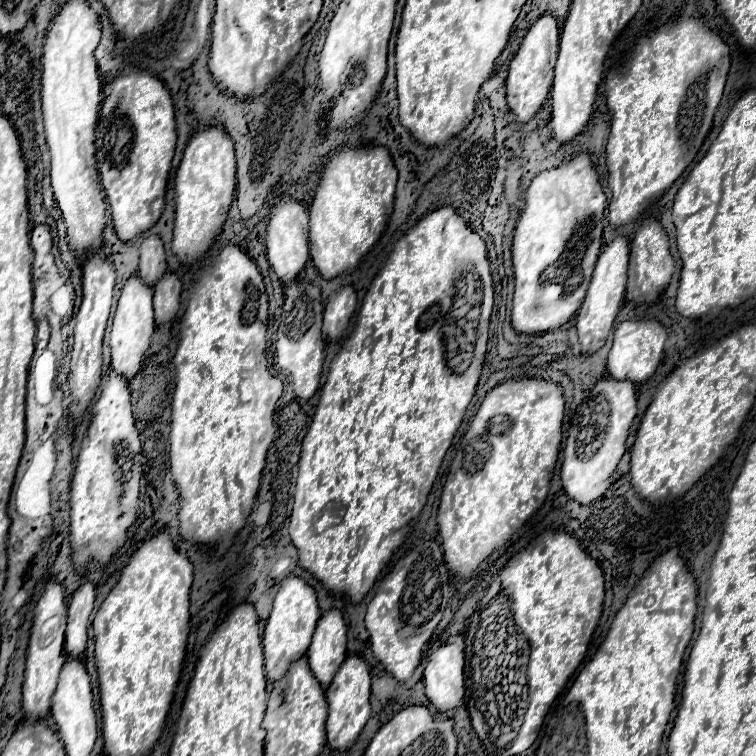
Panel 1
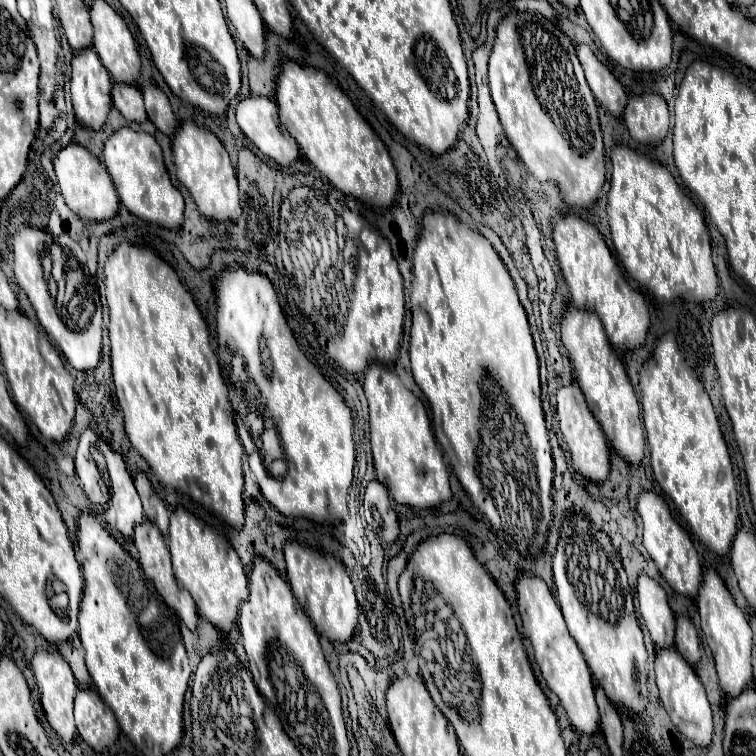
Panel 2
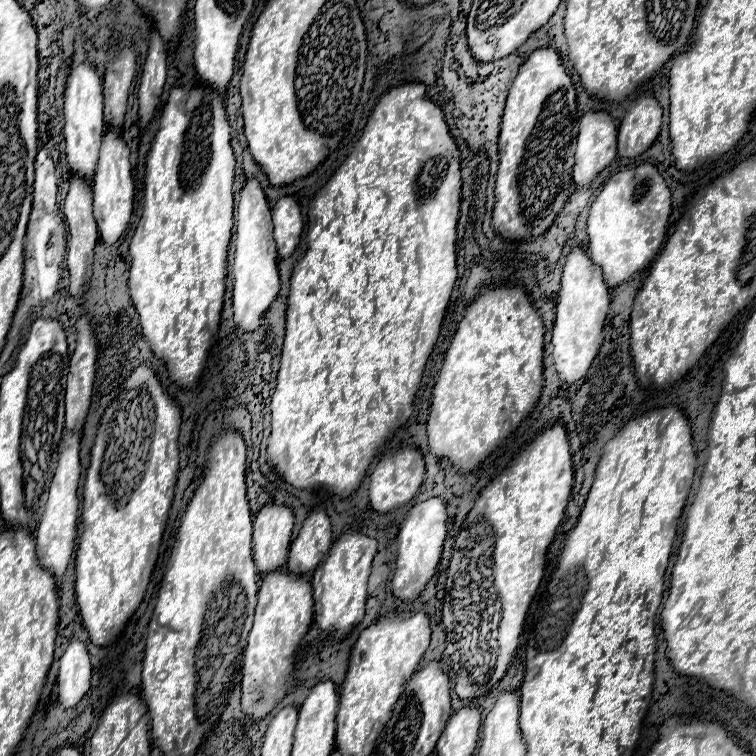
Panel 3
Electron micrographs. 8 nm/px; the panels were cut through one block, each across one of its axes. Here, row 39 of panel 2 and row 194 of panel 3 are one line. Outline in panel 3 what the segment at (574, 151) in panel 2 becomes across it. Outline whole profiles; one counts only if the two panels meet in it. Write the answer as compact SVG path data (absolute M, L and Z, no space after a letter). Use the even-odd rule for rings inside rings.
M538 48L534 50L526 62L518 68L518 74L512 82L512 88L508 92L506 98L506 108L504 108L504 116L502 116L502 130L500 130L500 140L498 140L498 156L500 156L500 168L496 174L496 204L494 204L494 212L492 212L492 222L494 228L504 236L504 238L534 238L538 234L542 234L542 230L548 230L550 222L554 222L554 218L558 216L558 210L562 210L562 206L566 204L566 198L570 196L568 188L572 186L572 154L574 154L574 146L576 146L576 136L578 136L578 110L576 110L576 90L574 84L570 80L570 76L566 74L566 68L562 64L560 54L554 48Z

